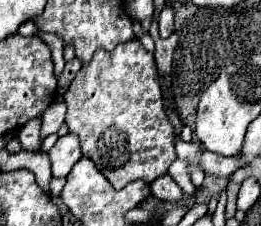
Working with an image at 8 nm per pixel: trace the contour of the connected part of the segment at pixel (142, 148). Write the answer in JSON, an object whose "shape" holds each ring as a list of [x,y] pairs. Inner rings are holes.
{"shape":[[[133,38],[129,42],[121,42],[115,50],[97,50],[89,64],[85,64],[79,74],[73,78],[71,86],[65,92],[67,104],[67,126],[69,132],[79,136],[81,152],[85,158],[91,158],[95,166],[105,174],[105,178],[117,188],[125,188],[129,182],[147,180],[153,182],[159,176],[167,174],[171,162],[177,158],[175,154],[175,128],[169,122],[163,108],[163,94],[159,86],[159,74],[155,66],[155,58],[151,52],[143,48],[143,44]]]}

